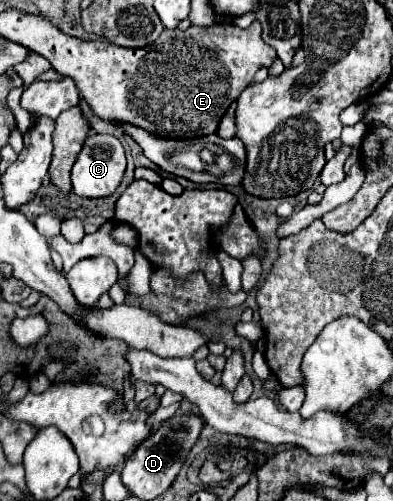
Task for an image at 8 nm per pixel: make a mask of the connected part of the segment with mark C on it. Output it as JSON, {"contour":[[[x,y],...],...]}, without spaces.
{"contour":[[[93,134],[85,140],[83,150],[79,152],[77,162],[73,166],[73,172],[71,172],[73,192],[77,196],[87,196],[87,198],[111,196],[121,184],[125,168],[127,168],[127,158],[125,158],[123,144],[111,134]]]}

